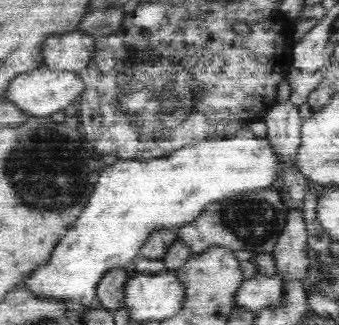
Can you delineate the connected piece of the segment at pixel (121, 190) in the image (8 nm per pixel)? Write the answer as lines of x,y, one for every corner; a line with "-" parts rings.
242,129
230,139
212,139
204,143
196,143
192,147
184,147
184,151
176,151
164,159
152,159
148,163
140,161
118,161
112,167
106,167
100,173
96,189
92,191
90,201
86,203
80,219
72,225
72,229
64,235
64,239
56,245
48,267
40,267
36,275
28,275
24,283
32,283
34,294
43,294
58,300
66,300
71,307
93,305
96,302
96,287
105,272
116,267
126,267
133,263
140,248
154,231
158,229
175,230
194,222
196,216
208,205
212,205
224,198
264,190
276,181
276,173
284,173
278,165
278,158
282,156
266,149
266,141
254,137
250,129

